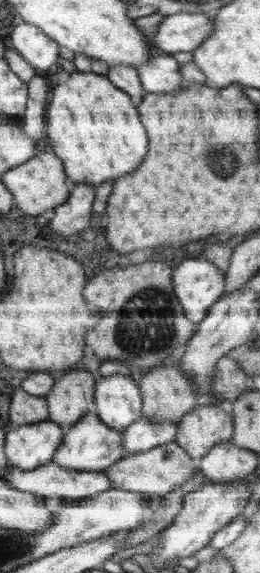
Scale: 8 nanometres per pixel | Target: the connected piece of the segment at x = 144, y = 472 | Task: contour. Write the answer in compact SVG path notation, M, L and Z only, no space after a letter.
M175 441L164 443L146 452L122 457L116 464L108 466L104 473L110 479L111 488L130 492L148 493L153 497L166 495L188 482L199 470L199 460L193 459Z

